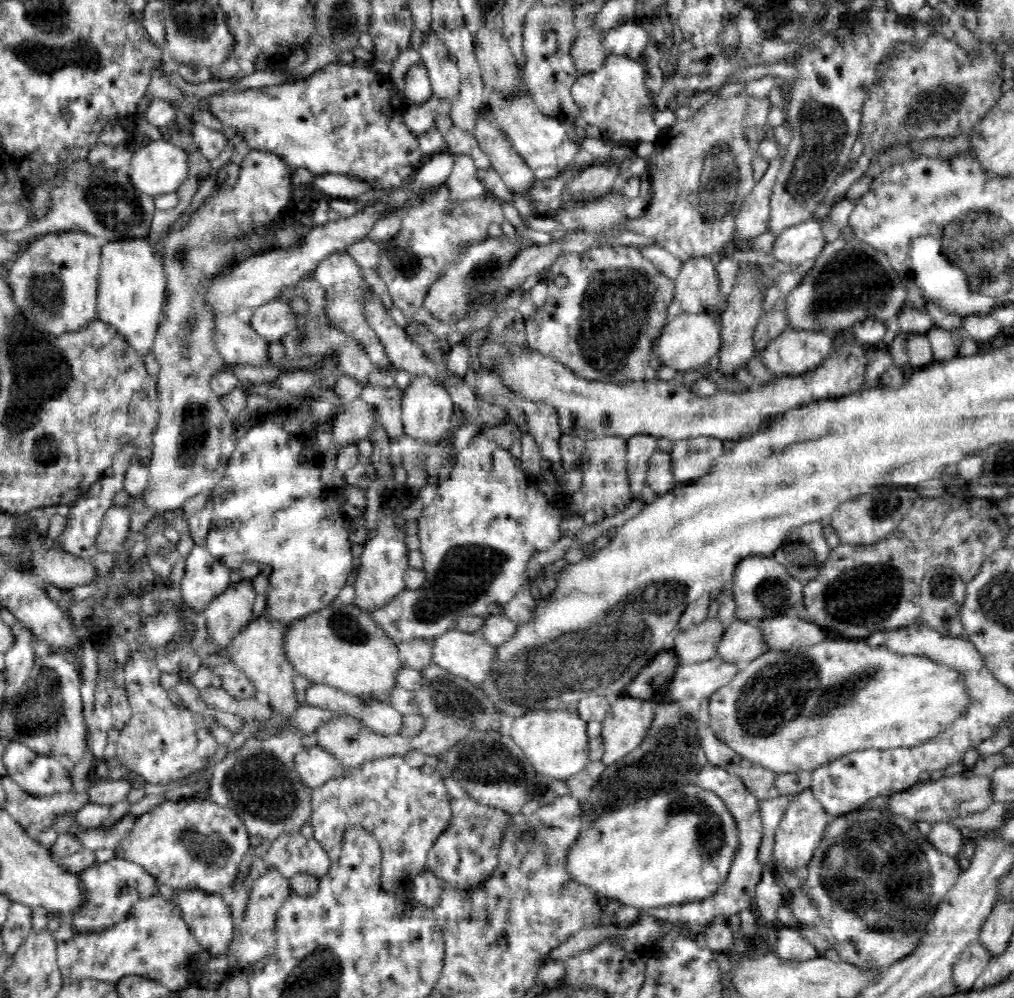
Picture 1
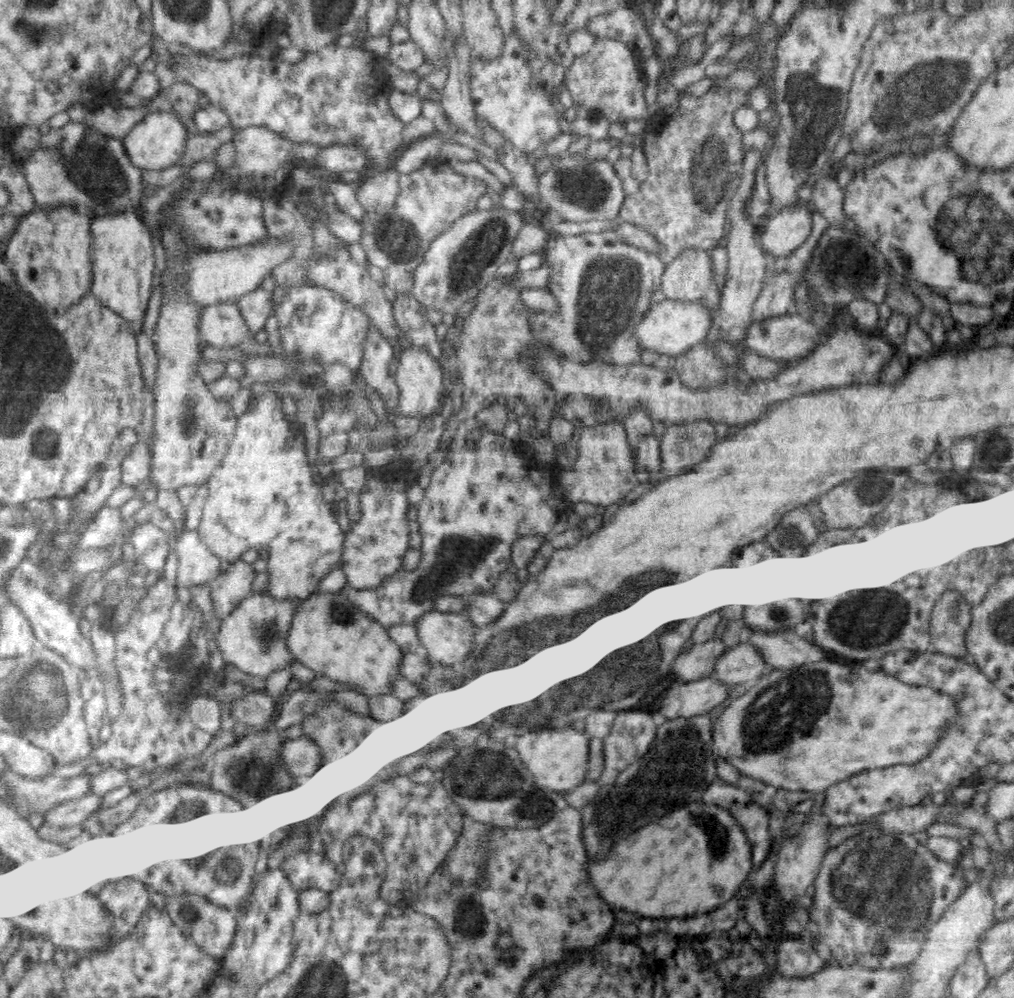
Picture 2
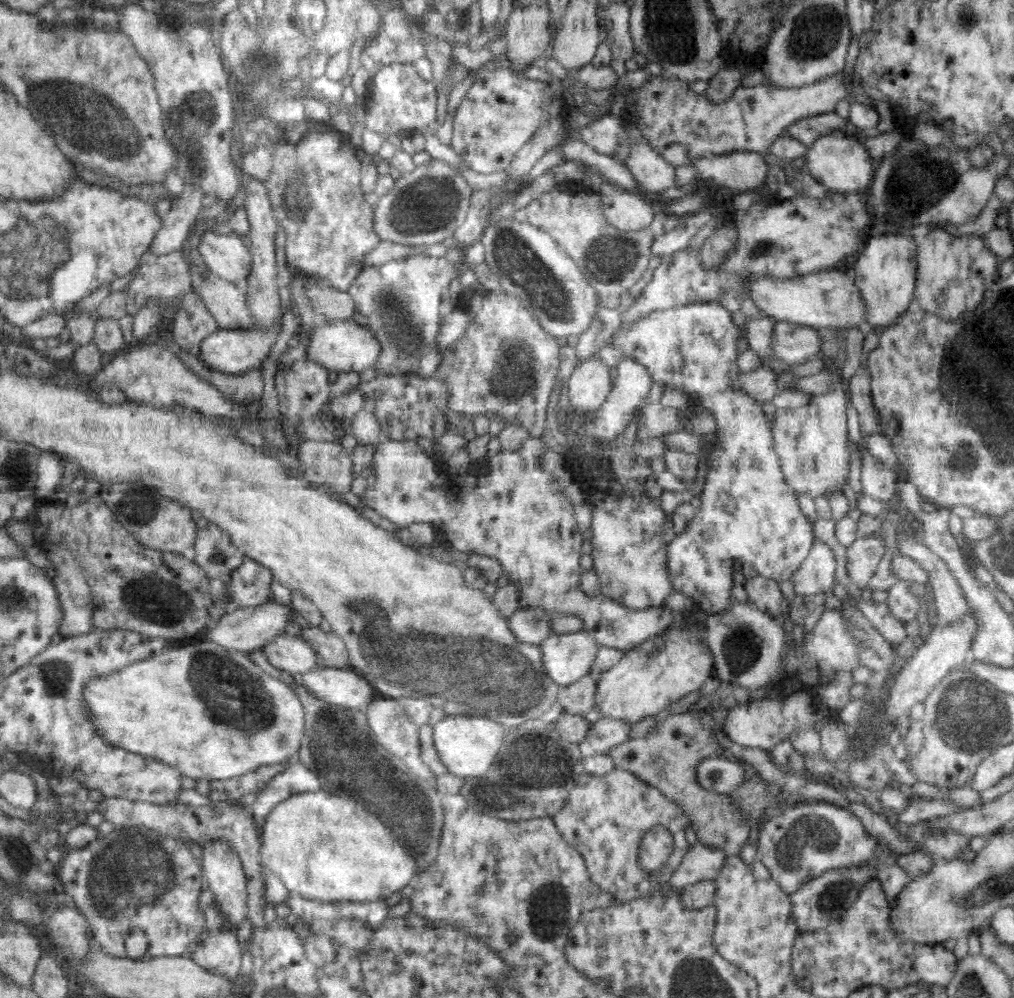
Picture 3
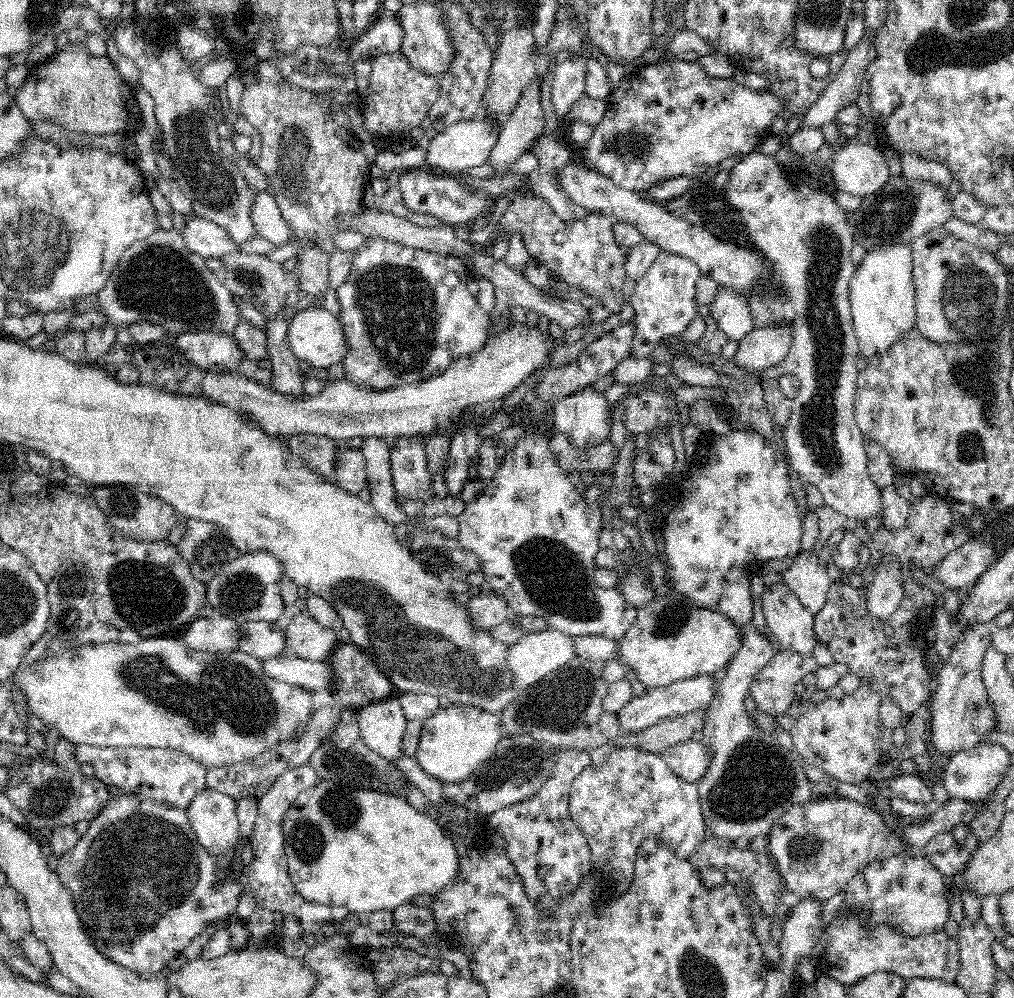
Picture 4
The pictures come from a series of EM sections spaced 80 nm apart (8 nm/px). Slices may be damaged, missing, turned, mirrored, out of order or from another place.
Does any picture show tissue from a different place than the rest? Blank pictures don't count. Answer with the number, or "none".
none

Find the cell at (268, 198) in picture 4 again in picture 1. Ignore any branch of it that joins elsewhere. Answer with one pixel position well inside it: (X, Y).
(752, 221)

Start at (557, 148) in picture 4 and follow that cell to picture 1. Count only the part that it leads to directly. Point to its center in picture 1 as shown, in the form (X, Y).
(462, 181)

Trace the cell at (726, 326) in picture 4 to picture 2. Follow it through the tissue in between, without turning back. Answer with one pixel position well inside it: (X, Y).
(254, 306)

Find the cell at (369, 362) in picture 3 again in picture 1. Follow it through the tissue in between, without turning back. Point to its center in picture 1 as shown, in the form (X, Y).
(686, 342)

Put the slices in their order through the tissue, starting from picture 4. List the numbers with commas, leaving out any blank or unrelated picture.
4, 1, 2, 3

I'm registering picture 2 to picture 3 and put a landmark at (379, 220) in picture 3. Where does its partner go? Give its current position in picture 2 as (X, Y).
(627, 202)

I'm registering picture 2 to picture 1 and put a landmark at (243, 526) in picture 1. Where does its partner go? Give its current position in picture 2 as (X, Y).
(237, 511)

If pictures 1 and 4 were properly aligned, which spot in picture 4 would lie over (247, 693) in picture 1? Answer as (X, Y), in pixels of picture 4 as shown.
(766, 693)

